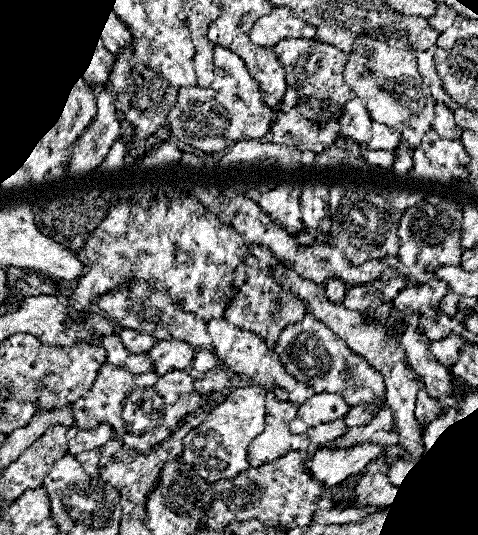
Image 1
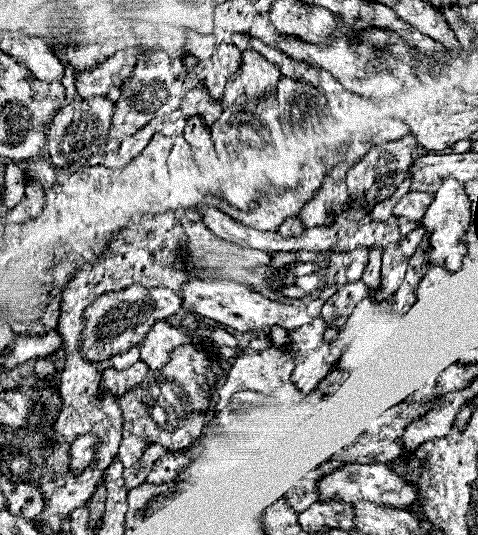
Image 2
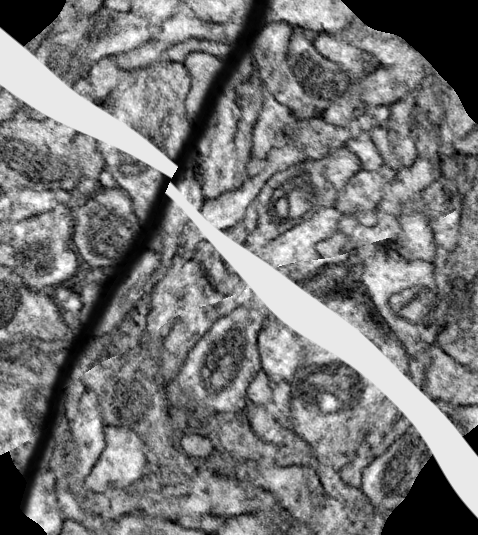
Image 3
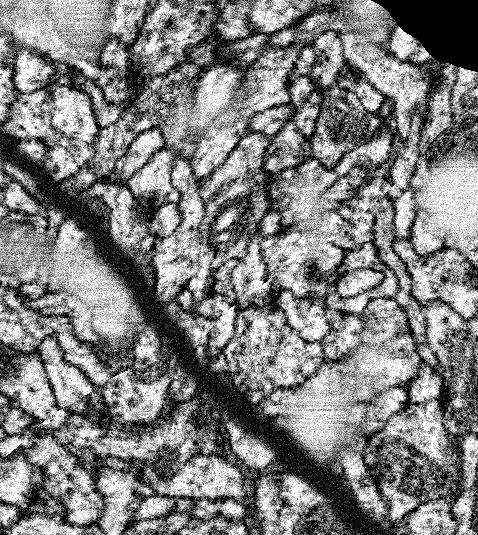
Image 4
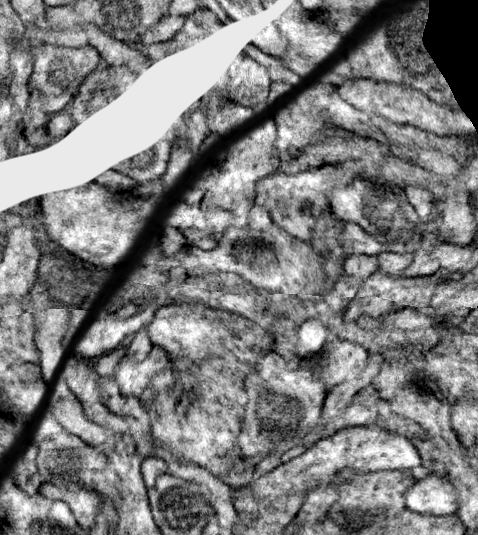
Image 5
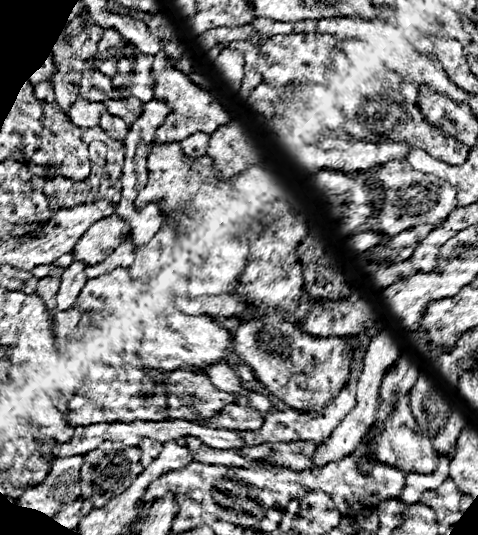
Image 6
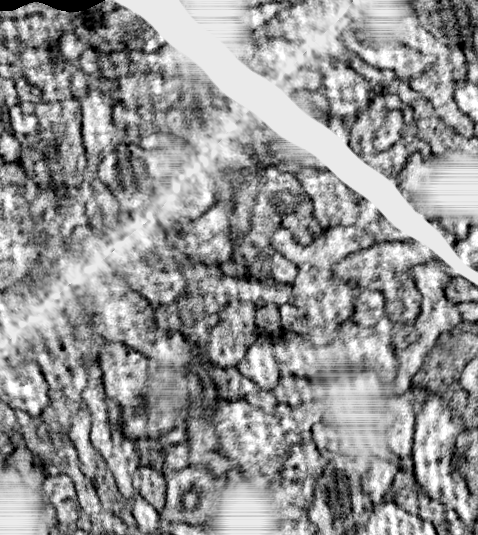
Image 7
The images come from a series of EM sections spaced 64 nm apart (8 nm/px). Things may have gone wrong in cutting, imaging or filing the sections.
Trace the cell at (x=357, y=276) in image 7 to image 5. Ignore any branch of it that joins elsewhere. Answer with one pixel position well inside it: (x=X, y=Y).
(x=291, y=201)

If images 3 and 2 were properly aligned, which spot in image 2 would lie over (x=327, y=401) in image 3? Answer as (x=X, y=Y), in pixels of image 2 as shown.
(x=157, y=411)

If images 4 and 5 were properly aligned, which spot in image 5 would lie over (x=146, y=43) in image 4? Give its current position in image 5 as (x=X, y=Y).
(x=457, y=383)

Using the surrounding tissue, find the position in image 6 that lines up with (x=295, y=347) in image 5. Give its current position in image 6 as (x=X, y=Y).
(x=149, y=250)

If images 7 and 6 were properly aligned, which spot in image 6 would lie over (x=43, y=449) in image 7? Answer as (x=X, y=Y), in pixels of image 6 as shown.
(x=357, y=492)

